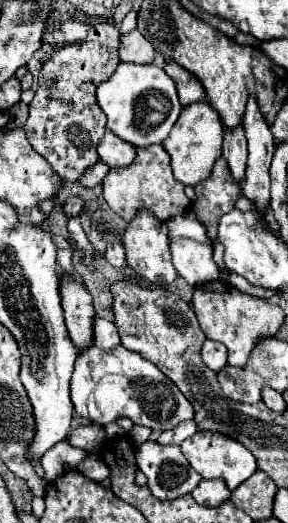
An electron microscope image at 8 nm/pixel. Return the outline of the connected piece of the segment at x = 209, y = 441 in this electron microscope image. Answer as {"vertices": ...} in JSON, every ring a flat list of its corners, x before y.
{"vertices":[[197,430,191,438,183,440,181,450,185,458,189,460,189,464,195,468,195,472,199,472,203,478,223,478,229,490,235,490,241,482,245,482,257,470,255,456,251,454,251,450,245,448,241,442,229,436,223,436,219,432]]}

